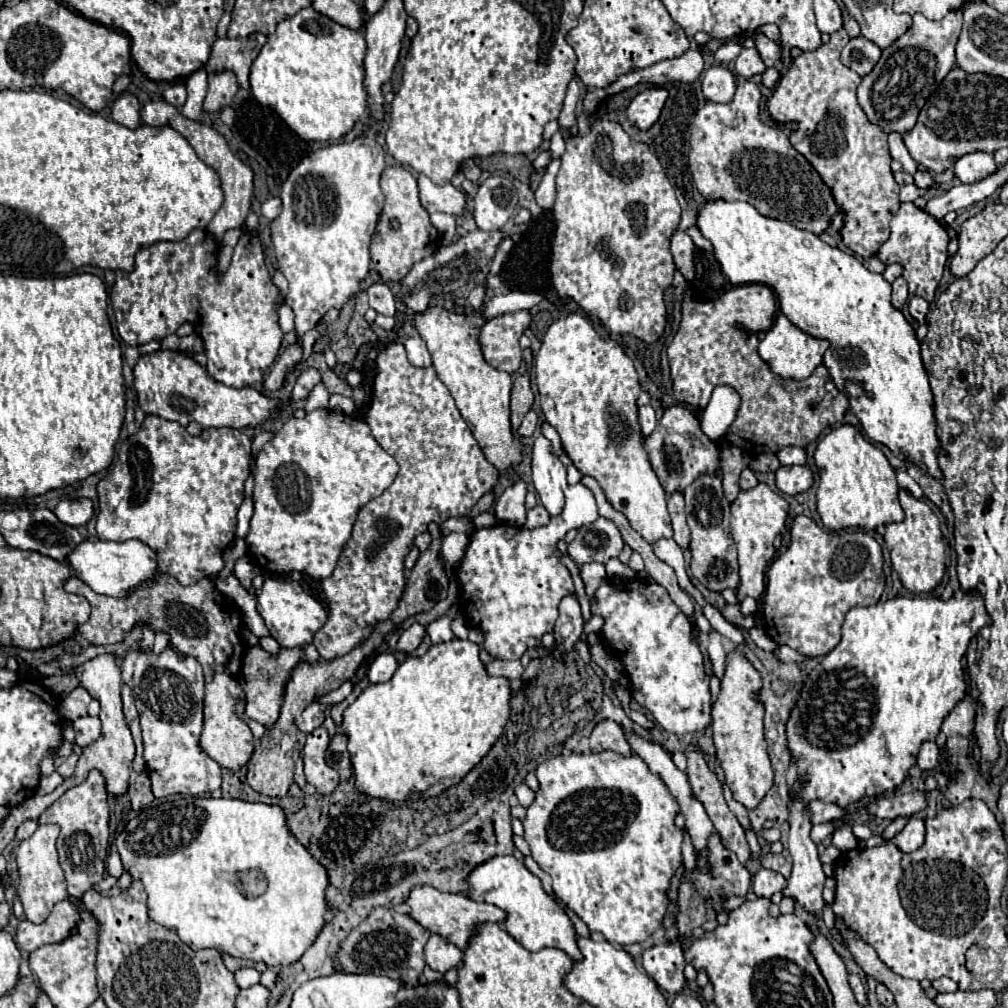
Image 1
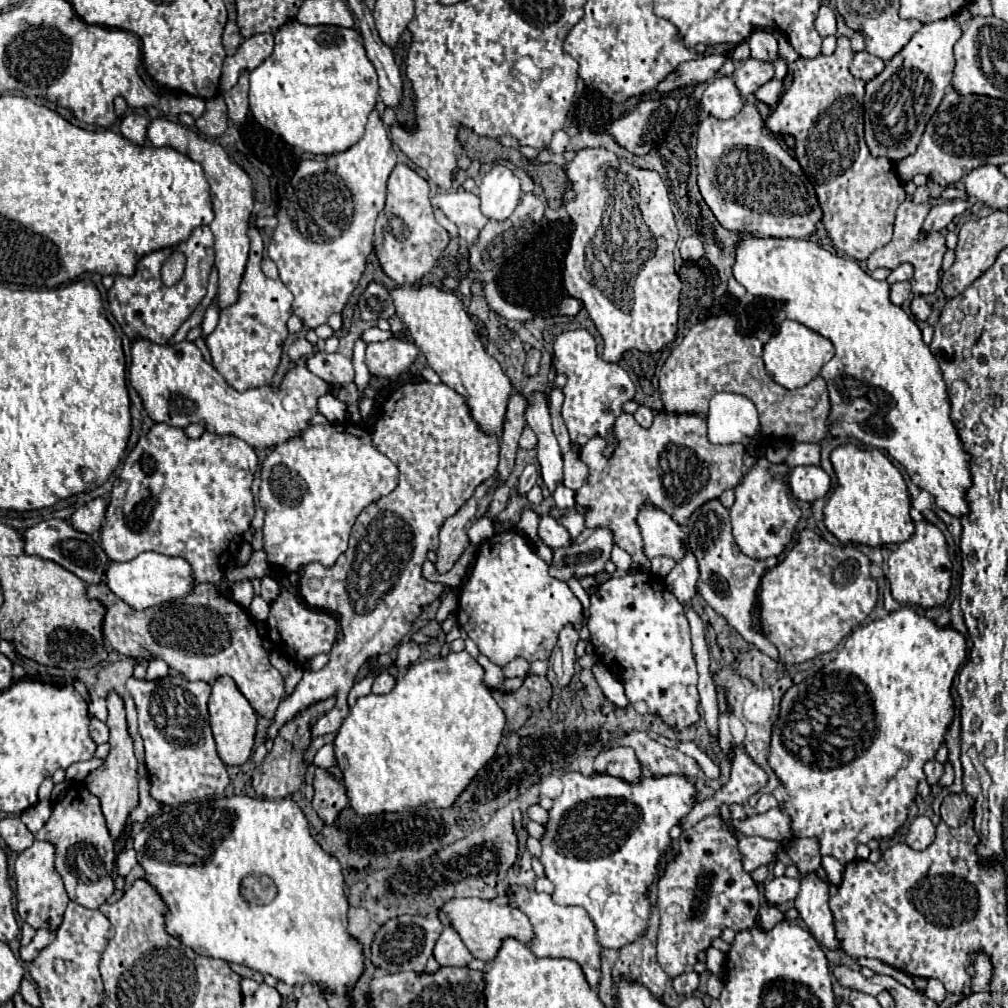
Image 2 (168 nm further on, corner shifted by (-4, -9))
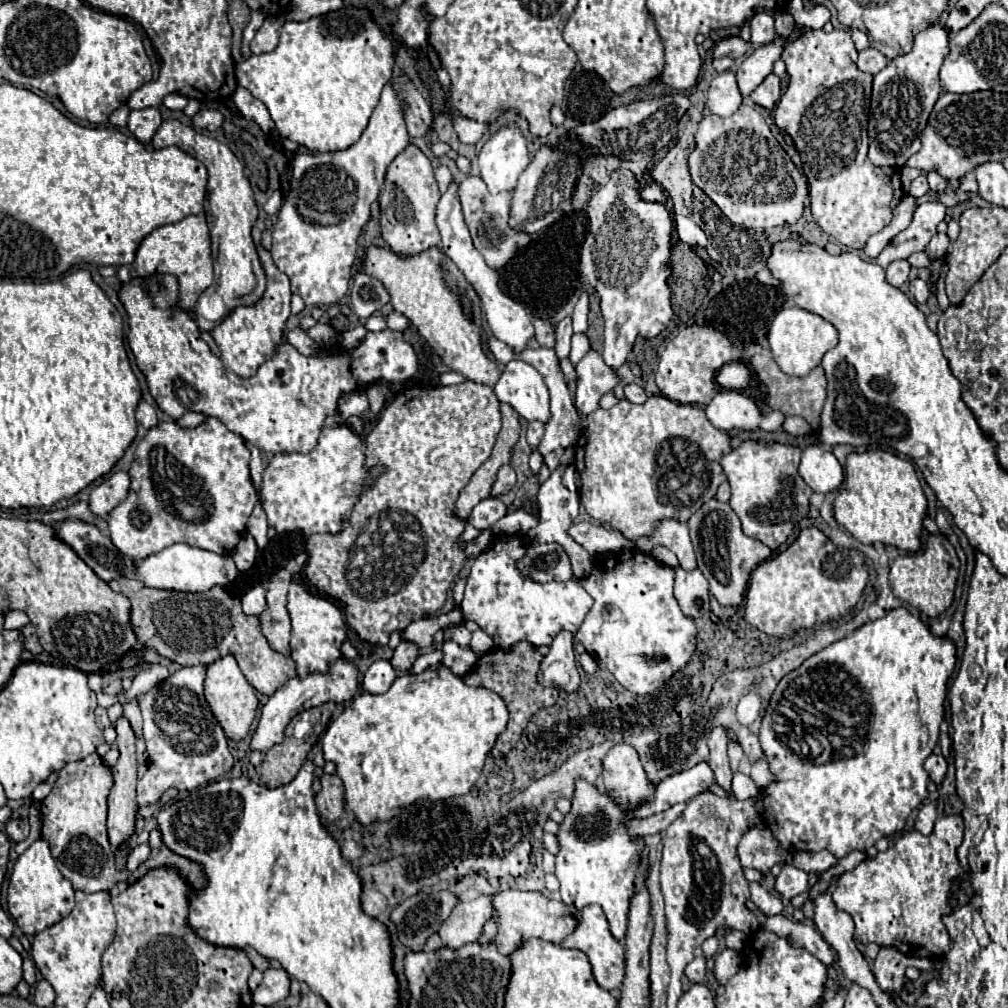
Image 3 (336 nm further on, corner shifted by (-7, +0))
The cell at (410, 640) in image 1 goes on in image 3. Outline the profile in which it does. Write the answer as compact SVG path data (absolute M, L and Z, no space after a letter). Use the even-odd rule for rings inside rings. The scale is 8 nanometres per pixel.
M399 642L399 646L395 648L395 652L393 652L393 658L391 658L391 666L395 668L395 670L399 670L401 674L405 674L405 672L411 672L411 666L413 666L413 662L417 660L417 656L419 656L419 650L417 650L417 646L413 646L413 642Z

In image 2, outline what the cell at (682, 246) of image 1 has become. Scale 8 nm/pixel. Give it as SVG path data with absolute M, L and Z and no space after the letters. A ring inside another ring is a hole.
M686 237L680 243L680 255L684 261L698 261L704 255L702 243L698 237Z

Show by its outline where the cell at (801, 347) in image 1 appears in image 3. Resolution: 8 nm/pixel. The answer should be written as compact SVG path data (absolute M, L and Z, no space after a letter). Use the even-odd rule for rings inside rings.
M791 306L791 308L783 308L773 318L767 338L769 338L773 358L785 374L789 374L789 376L807 376L815 366L821 364L823 354L837 344L837 330L825 318L821 318L813 312L807 312L799 306Z

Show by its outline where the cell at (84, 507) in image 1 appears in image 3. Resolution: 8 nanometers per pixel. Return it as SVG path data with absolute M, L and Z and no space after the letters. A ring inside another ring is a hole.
M119 470L91 492L89 508L93 510L93 514L107 518L109 512L127 498L127 492L129 492L129 474L125 470Z

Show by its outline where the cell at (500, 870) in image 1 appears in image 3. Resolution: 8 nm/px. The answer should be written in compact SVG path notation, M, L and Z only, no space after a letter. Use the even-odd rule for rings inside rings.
M587 906L587 908L581 908L577 914L581 918L579 926L575 928L573 934L569 934L561 942L561 946L563 948L577 948L577 950L587 954L587 958L589 958L589 962L593 966L593 976L595 976L595 980L597 980L597 984L601 988L605 988L609 992L621 988L623 976L625 976L625 948L613 938L601 906Z

